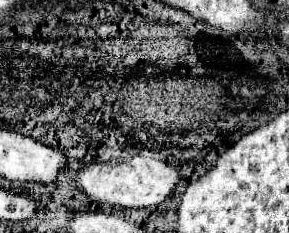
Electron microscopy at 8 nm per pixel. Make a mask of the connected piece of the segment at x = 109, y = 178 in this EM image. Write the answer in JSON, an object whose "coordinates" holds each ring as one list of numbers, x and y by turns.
{"coordinates":[[131,156,129,162,95,162,75,174,75,184,93,200,119,204,123,208,143,208,143,206,157,206,161,204,181,182,181,174,175,166,153,160,145,156]]}

